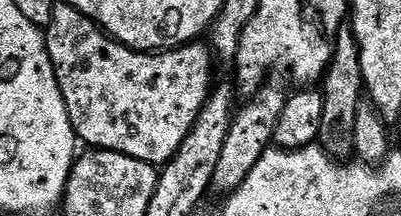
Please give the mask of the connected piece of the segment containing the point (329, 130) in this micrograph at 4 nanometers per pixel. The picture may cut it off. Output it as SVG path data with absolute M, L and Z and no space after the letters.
M353 28L338 30L330 66L320 82L320 92L324 99L324 115L320 119L318 136L321 148L335 159L349 158L354 151L352 131L356 127L356 111L364 104L364 71L360 71L360 47Z

